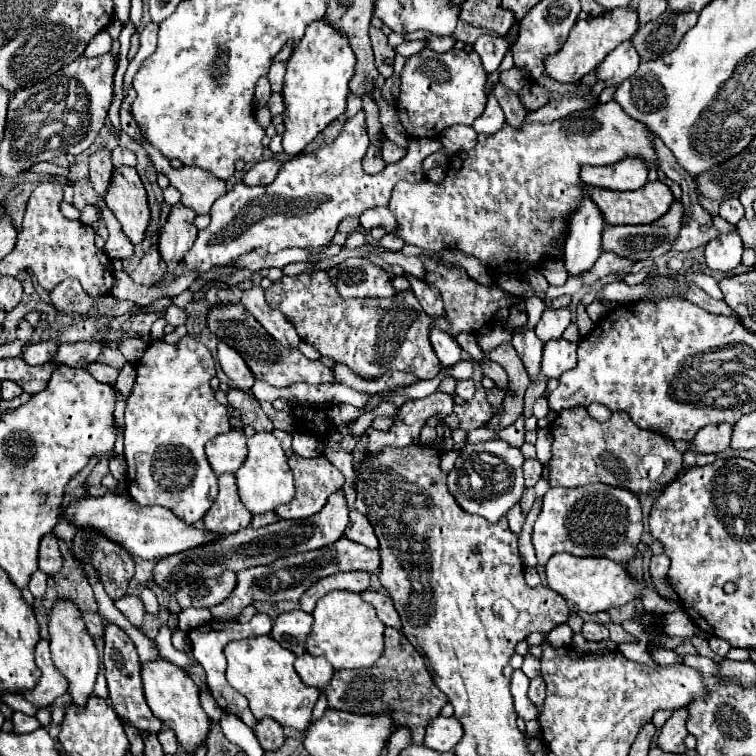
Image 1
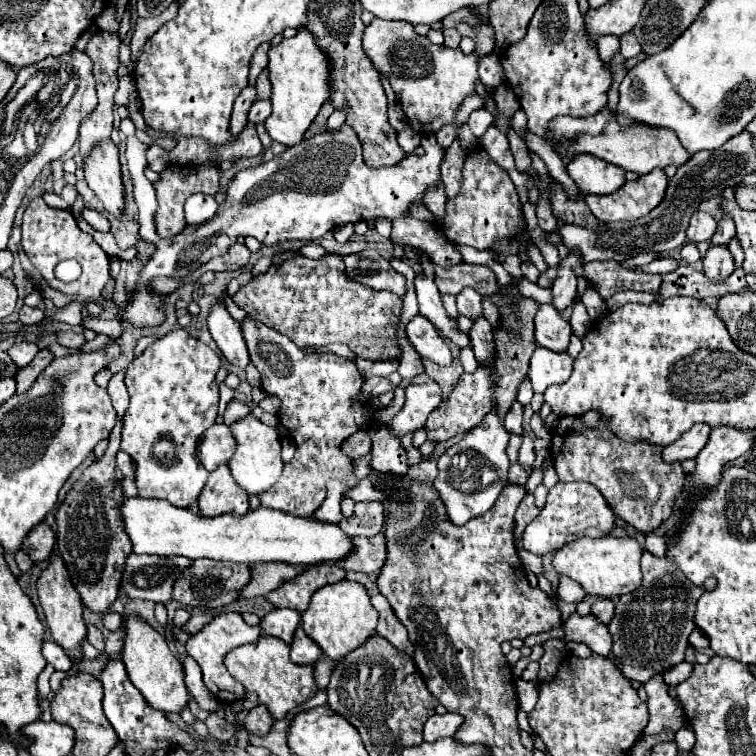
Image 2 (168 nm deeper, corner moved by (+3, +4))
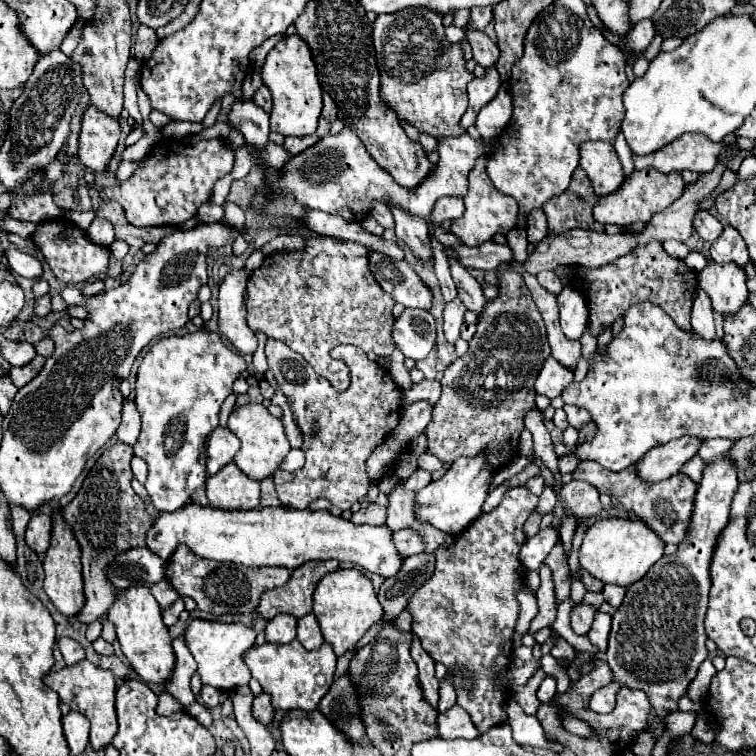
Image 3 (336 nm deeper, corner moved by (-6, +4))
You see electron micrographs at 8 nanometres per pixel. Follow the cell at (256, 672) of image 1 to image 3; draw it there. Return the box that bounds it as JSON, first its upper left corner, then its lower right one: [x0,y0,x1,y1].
[244,639,336,711]

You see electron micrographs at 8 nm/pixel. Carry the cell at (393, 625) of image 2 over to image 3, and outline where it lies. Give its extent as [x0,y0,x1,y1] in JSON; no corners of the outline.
[412,639,438,707]

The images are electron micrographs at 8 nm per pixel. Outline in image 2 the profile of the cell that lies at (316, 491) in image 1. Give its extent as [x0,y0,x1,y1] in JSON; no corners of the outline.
[241,315,367,517]

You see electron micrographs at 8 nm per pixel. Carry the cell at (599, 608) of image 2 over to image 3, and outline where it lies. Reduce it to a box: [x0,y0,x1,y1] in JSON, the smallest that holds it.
[602,585,626,607]

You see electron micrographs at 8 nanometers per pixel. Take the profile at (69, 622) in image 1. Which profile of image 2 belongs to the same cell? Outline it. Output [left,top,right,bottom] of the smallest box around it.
[37,557,87,663]

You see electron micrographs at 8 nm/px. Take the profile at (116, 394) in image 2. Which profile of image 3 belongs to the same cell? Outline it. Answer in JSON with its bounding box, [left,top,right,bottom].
[116,401,140,445]

